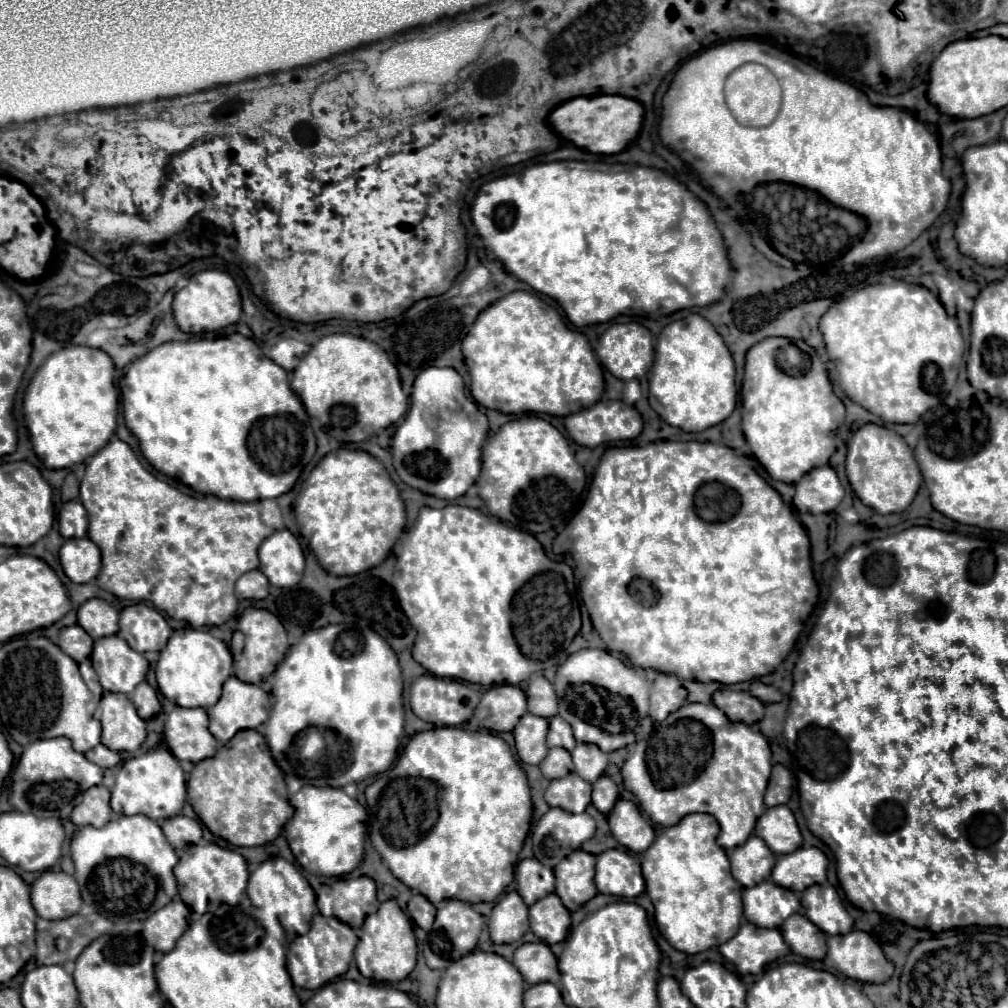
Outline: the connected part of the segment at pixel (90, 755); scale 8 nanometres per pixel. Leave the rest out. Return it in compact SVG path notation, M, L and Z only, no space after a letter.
M97 745L97 747L93 747L93 749L89 749L87 753L85 753L85 757L89 759L89 761L93 761L93 763L97 763L99 767L115 767L117 763L119 763L119 753L115 753L115 751L109 751L105 745Z

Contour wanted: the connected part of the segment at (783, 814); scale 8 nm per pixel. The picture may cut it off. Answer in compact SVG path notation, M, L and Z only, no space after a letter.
M777 805L767 809L761 815L761 819L757 819L755 835L761 835L767 847L777 855L797 851L803 841L797 821L787 805Z

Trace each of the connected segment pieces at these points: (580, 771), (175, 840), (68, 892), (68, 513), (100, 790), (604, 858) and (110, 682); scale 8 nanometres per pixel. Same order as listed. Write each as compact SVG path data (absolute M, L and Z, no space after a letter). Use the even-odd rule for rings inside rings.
M579 743L571 751L571 757L573 757L575 773L589 783L597 781L609 763L607 753L603 753L597 745L591 745L591 743Z
M175 815L161 821L163 835L167 837L169 845L173 849L181 849L185 845L193 845L201 841L201 825L195 819L189 819L185 815Z
M45 871L31 885L31 903L43 919L67 919L81 907L77 881L63 871Z
M67 501L59 511L59 533L65 539L87 537L87 511L81 501Z
M103 785L91 787L85 791L83 801L73 809L71 821L77 827L103 827L111 819L111 807L109 807L109 789Z
M607 849L597 855L595 885L599 893L617 897L637 897L645 891L641 865L635 857L621 849Z
M117 635L95 641L91 663L101 687L113 693L131 693L149 671L147 659Z

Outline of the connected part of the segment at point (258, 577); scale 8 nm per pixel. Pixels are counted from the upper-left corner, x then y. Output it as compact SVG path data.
M259 569L249 571L237 579L235 595L237 599L265 599L269 595L269 583Z

